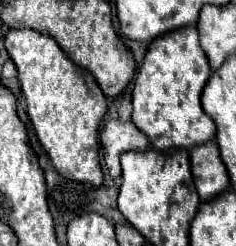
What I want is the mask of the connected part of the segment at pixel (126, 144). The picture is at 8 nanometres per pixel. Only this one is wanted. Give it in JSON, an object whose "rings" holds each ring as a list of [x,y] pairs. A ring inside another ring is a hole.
{"rings":[[[118,119],[106,121],[100,131],[100,143],[104,149],[104,161],[112,179],[120,179],[120,155],[124,151],[148,151],[150,143],[146,135],[132,123],[122,123]]]}

